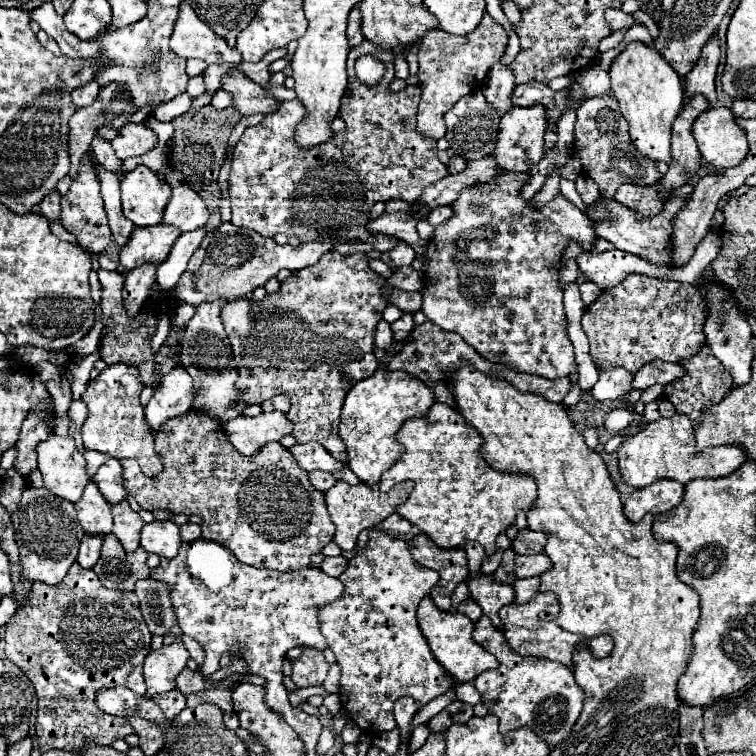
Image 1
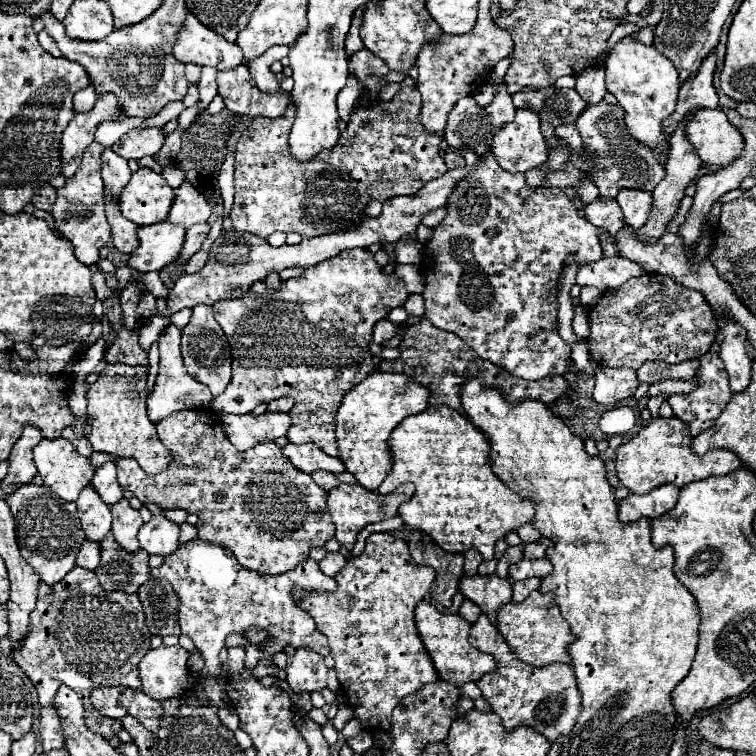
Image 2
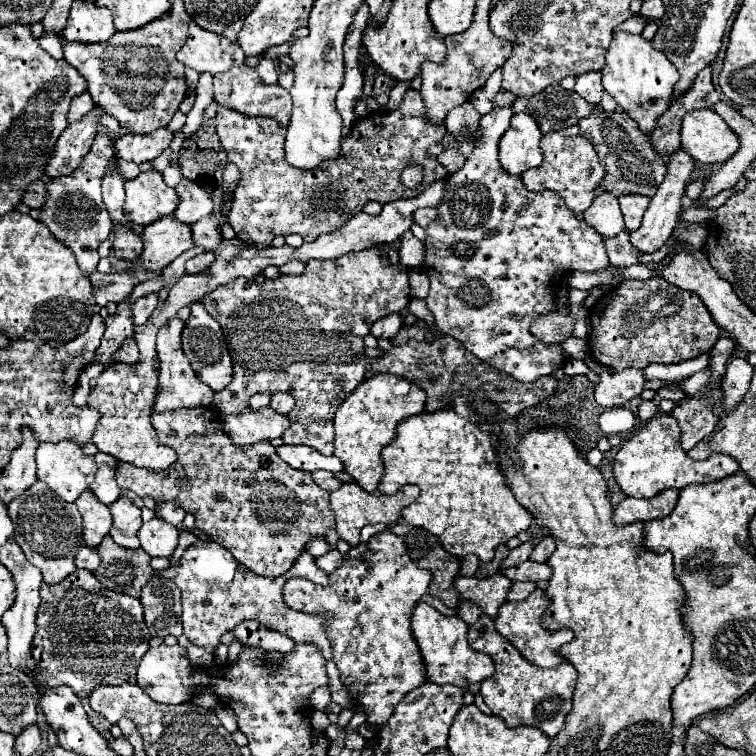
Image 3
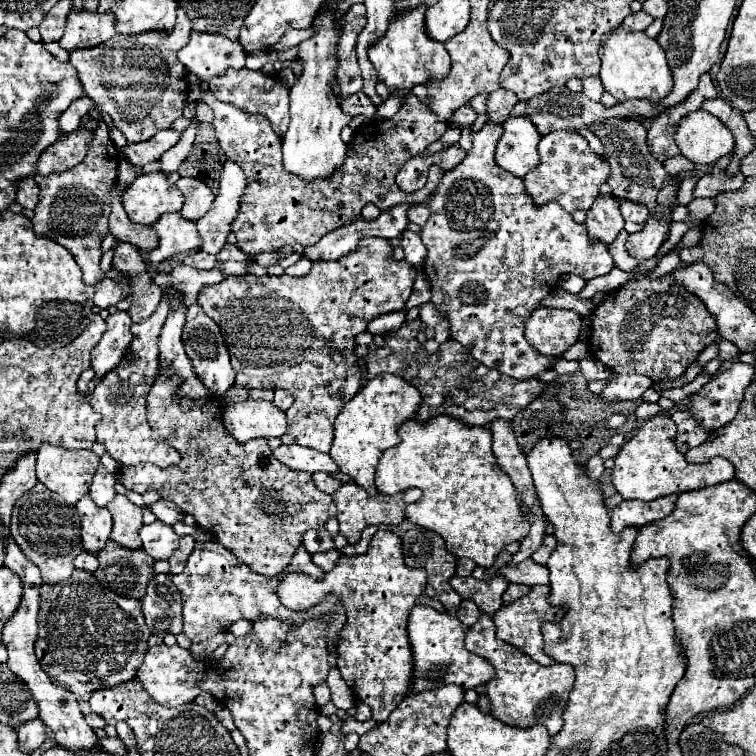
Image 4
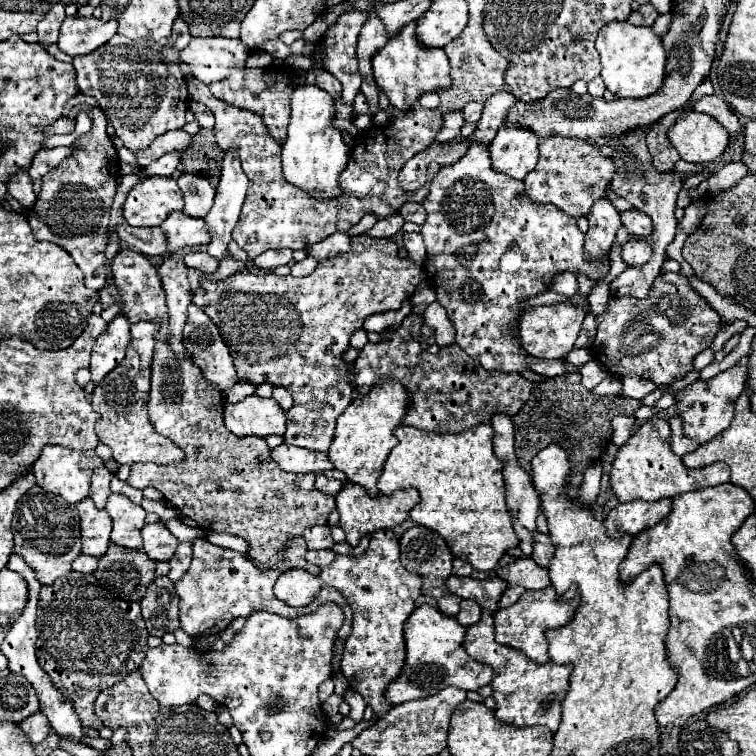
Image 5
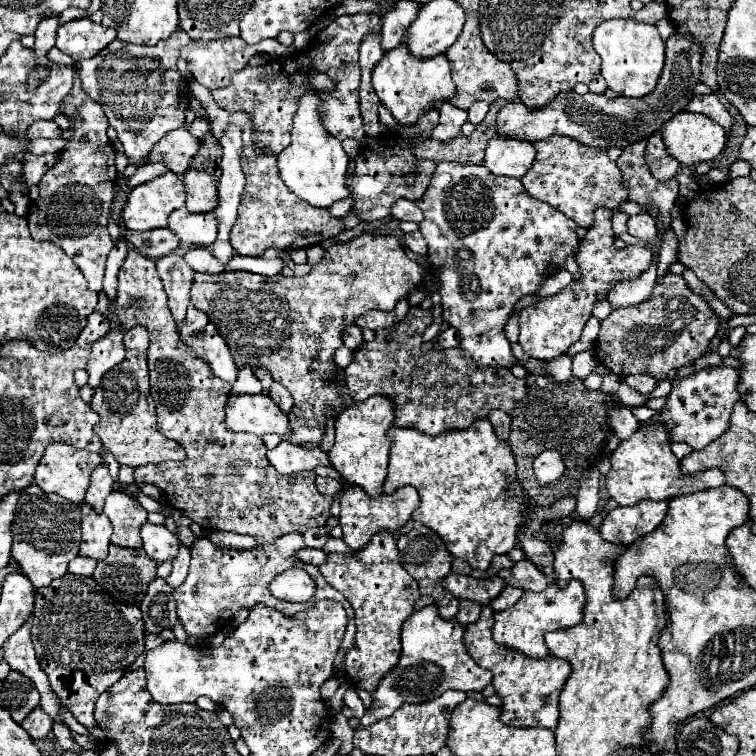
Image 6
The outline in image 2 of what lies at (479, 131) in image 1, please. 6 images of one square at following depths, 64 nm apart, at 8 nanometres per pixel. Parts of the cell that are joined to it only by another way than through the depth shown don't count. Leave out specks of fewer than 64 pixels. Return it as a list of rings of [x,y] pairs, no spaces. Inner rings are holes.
[[[472,96],[456,102],[448,114],[448,124],[444,128],[444,138],[450,150],[470,148],[478,156],[484,156],[492,144],[492,126],[484,108],[480,108]]]

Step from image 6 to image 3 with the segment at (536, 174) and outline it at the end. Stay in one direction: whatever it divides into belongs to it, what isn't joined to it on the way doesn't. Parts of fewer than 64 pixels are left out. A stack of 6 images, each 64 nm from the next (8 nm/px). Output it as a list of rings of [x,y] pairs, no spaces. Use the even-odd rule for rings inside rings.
[[[548,132],[542,137],[541,149],[544,162],[538,168],[530,168],[522,174],[524,186],[530,192],[552,190],[566,202],[572,212],[584,212],[596,196],[594,190],[606,176],[606,170],[600,164],[594,146],[582,136],[564,136],[562,132]]]

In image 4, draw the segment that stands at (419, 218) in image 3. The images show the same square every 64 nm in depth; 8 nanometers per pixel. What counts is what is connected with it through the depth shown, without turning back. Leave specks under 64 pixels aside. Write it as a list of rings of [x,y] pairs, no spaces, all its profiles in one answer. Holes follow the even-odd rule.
[[[414,204],[414,206],[410,206],[410,212],[406,212],[406,216],[408,216],[410,222],[424,226],[428,216],[430,216],[430,210],[426,208],[426,204]]]

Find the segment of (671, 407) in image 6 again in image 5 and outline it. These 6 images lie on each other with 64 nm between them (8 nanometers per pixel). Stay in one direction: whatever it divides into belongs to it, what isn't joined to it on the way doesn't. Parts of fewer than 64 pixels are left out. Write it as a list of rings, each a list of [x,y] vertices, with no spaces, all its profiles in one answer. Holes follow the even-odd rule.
[[[730,366],[726,372],[720,372],[718,376],[710,380],[696,380],[696,388],[682,388],[676,392],[676,416],[682,418],[682,434],[690,440],[696,440],[696,444],[706,444],[724,428],[730,426],[734,416],[734,406],[738,396],[744,392],[748,378],[746,366]]]

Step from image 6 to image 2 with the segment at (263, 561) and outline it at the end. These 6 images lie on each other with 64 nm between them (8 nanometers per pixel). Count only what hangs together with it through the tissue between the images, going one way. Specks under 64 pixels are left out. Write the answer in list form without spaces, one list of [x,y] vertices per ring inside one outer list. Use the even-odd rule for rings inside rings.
[[[192,540],[190,544],[182,544],[178,552],[164,558],[164,564],[158,570],[152,570],[154,578],[166,578],[180,596],[180,628],[182,634],[192,638],[194,646],[206,658],[202,668],[204,678],[218,678],[220,676],[220,662],[218,654],[224,648],[224,640],[228,634],[242,634],[248,626],[264,628],[272,634],[272,642],[262,646],[264,660],[270,660],[272,654],[282,652],[284,644],[292,644],[294,648],[306,646],[316,650],[322,656],[330,654],[328,640],[316,628],[314,618],[298,608],[292,600],[292,588],[300,584],[306,590],[316,592],[334,592],[336,580],[322,574],[318,564],[308,558],[306,562],[298,564],[298,568],[290,570],[280,576],[262,576],[258,572],[246,570],[238,564],[232,552],[224,546],[216,546],[204,540]]]

